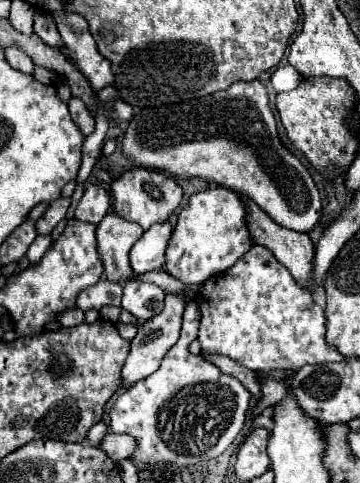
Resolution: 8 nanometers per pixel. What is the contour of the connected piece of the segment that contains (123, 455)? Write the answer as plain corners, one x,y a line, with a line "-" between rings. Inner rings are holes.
108,433
106,439
100,443
100,447
112,461
122,461
128,459
130,453
134,453
134,437

